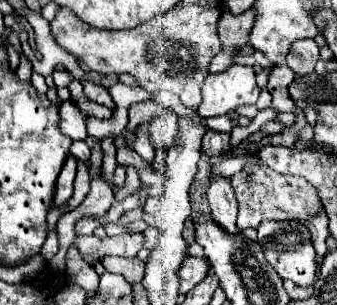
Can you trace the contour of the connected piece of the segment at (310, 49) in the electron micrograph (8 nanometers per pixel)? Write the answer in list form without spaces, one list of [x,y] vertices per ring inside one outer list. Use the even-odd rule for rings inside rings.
[[[298,40],[290,48],[286,56],[286,64],[296,72],[296,74],[310,74],[314,72],[314,66],[318,62],[318,46],[314,46],[314,40]]]

